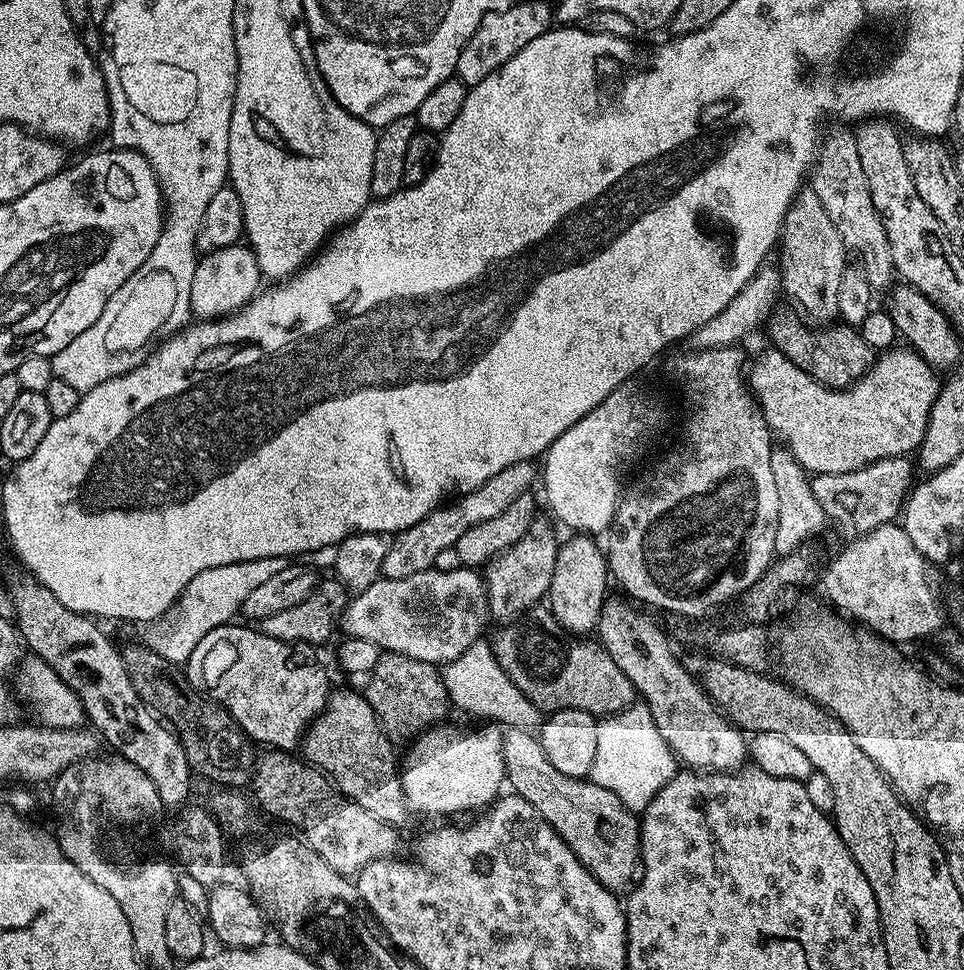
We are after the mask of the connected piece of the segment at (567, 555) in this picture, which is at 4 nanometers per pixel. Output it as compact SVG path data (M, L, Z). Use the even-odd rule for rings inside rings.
M572 534L569 540L556 549L554 578L550 578L547 607L552 609L554 618L569 634L592 634L597 631L600 611L610 589L608 558L603 547L595 544L588 534Z

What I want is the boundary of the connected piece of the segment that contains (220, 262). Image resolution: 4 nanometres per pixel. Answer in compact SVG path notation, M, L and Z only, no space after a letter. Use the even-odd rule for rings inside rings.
M243 243L215 248L212 252L203 253L196 261L194 282L190 282L191 315L197 321L219 320L231 316L248 305L261 288L262 277L258 258L254 258L251 248Z

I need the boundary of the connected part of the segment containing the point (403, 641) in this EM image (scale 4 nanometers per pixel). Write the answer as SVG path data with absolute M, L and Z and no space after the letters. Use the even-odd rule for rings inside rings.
M463 566L454 570L439 572L430 567L425 572L410 574L410 578L401 580L379 579L366 590L355 593L344 607L339 618L338 628L348 638L366 638L366 642L374 642L384 652L397 652L427 664L443 666L450 663L458 654L467 650L475 640L481 639L484 623L490 620L488 607L488 590L484 577L475 568Z

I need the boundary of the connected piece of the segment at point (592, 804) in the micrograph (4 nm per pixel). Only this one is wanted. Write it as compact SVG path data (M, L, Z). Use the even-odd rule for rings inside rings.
M508 728L502 736L502 758L504 759L504 775L506 784L515 795L526 798L550 826L554 826L557 834L563 838L570 850L586 866L602 887L617 894L623 893L637 879L640 862L640 821L637 813L631 812L616 794L606 790L606 786L598 786L590 778L567 776L561 774L546 758L546 750L542 750L539 735L527 728Z

